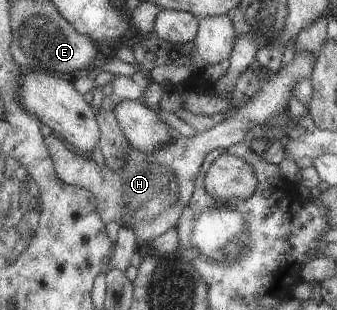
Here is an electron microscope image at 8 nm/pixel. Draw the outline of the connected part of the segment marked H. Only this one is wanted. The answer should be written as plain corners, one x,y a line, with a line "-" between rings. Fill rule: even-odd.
297,51
293,59
280,67
265,85
257,89
257,93
247,99
247,103
231,108
225,119
207,131
197,132
193,136
184,137
176,131
172,135
172,143
156,150
153,154
131,151
121,172
113,172
108,167
97,167
89,157
83,157
70,149
54,133
45,137
50,158
57,175
65,184
81,187
95,195
99,203
97,214
105,223
116,222
116,226
131,228
139,243
151,243
159,235
166,233
179,222
183,209
188,205
194,191
194,180
204,156
218,148
227,148
243,141
249,129
257,129
265,125
271,117
287,111
287,101
292,95
295,81
310,77
316,57
307,51

